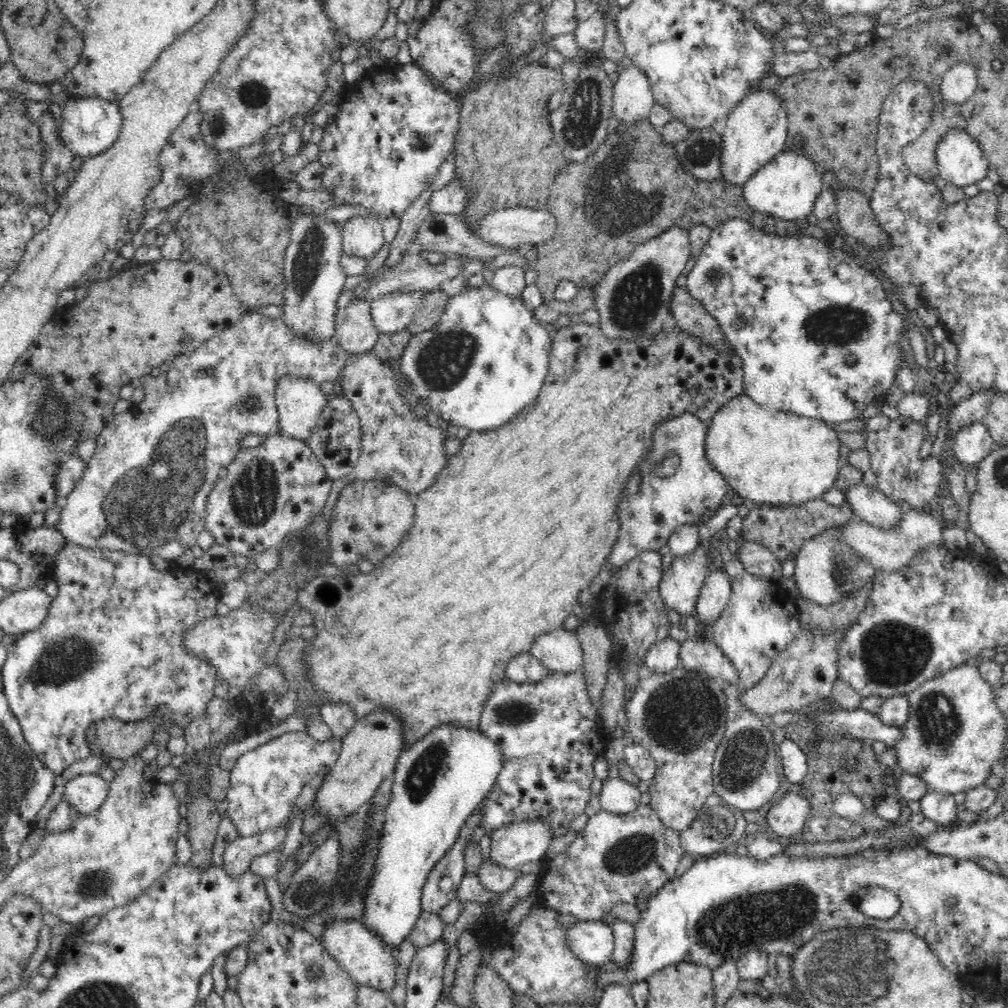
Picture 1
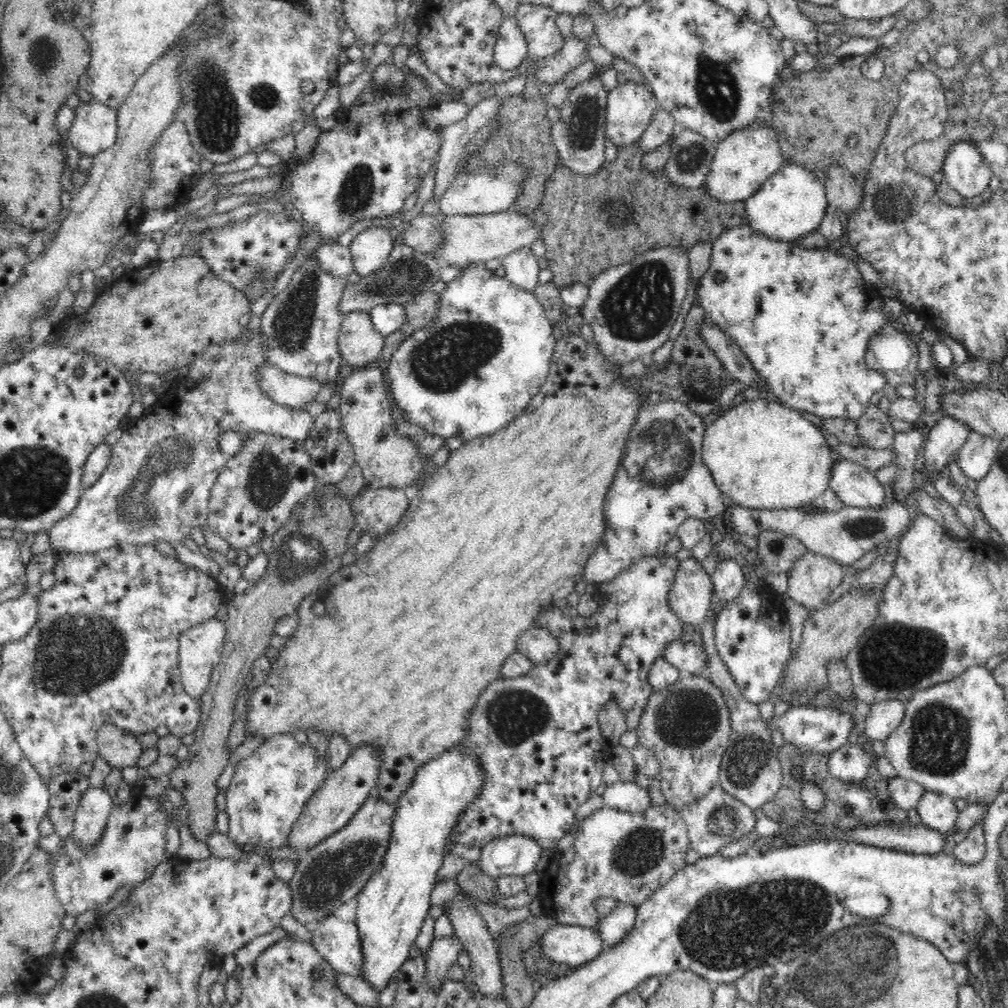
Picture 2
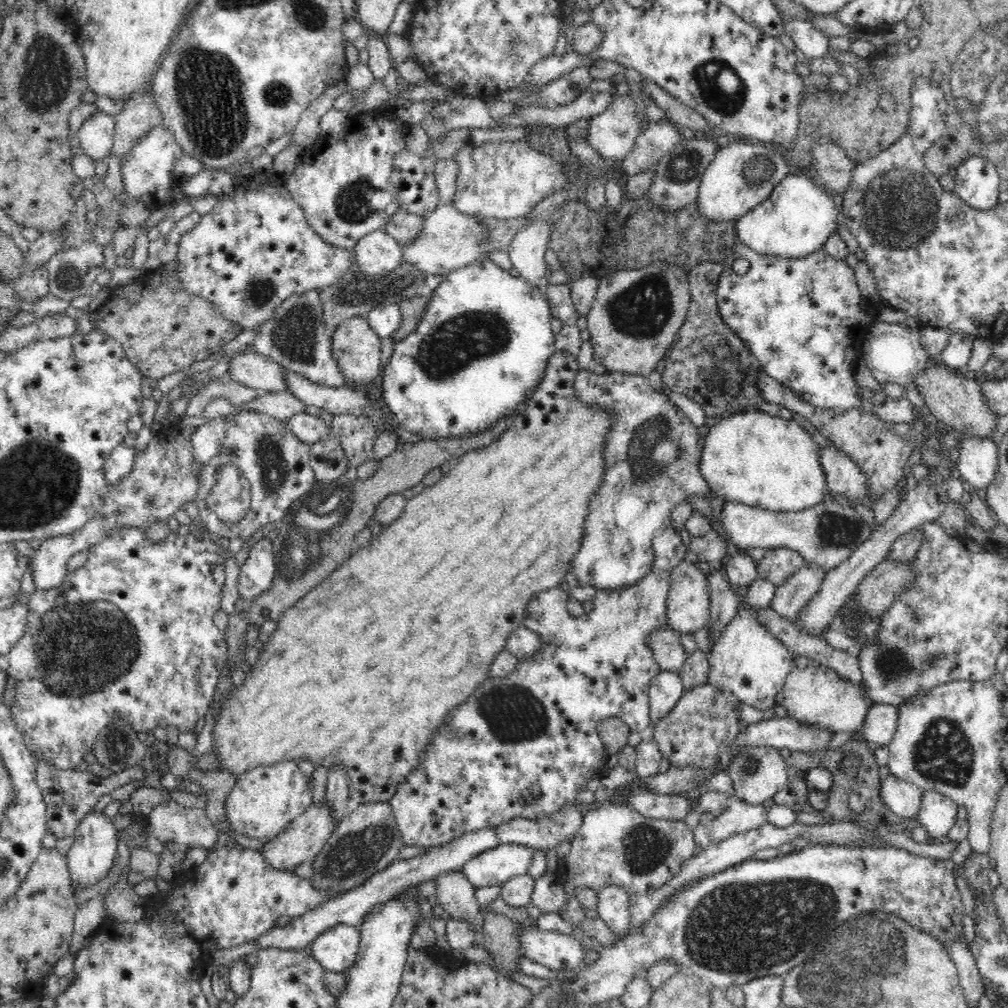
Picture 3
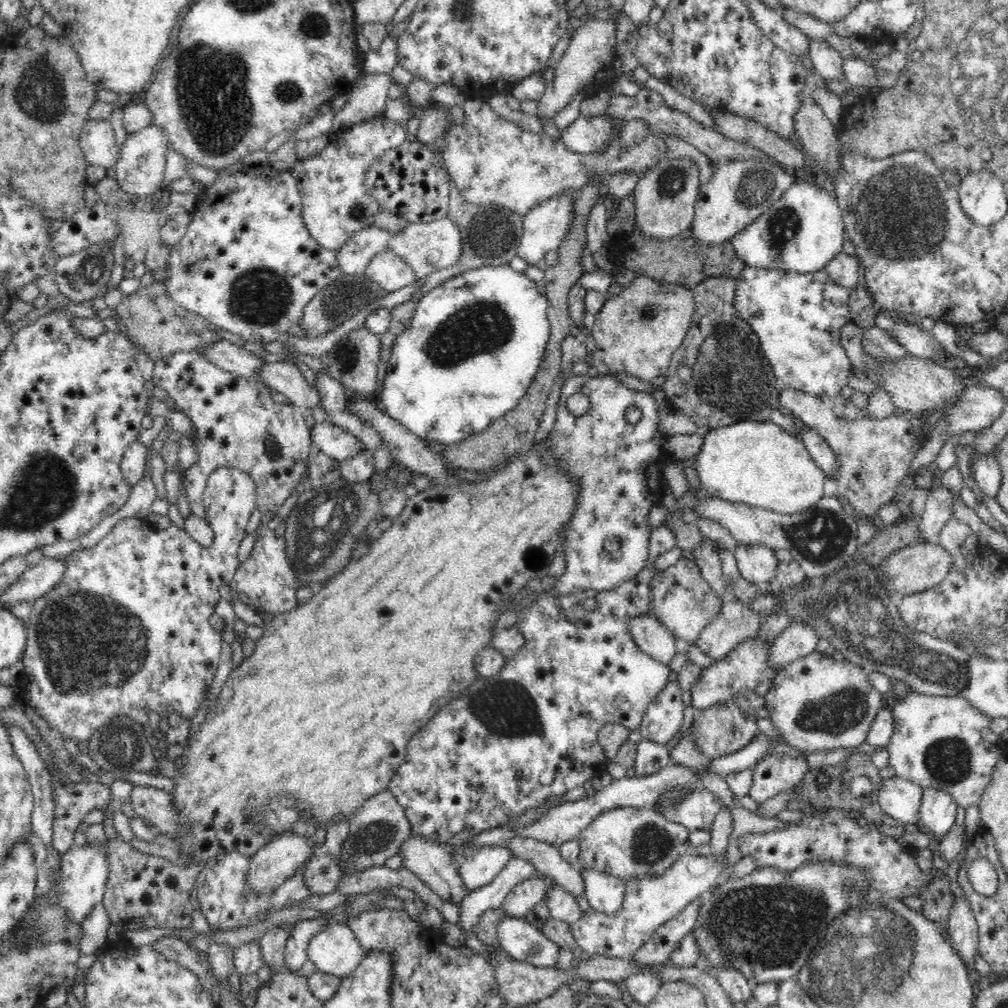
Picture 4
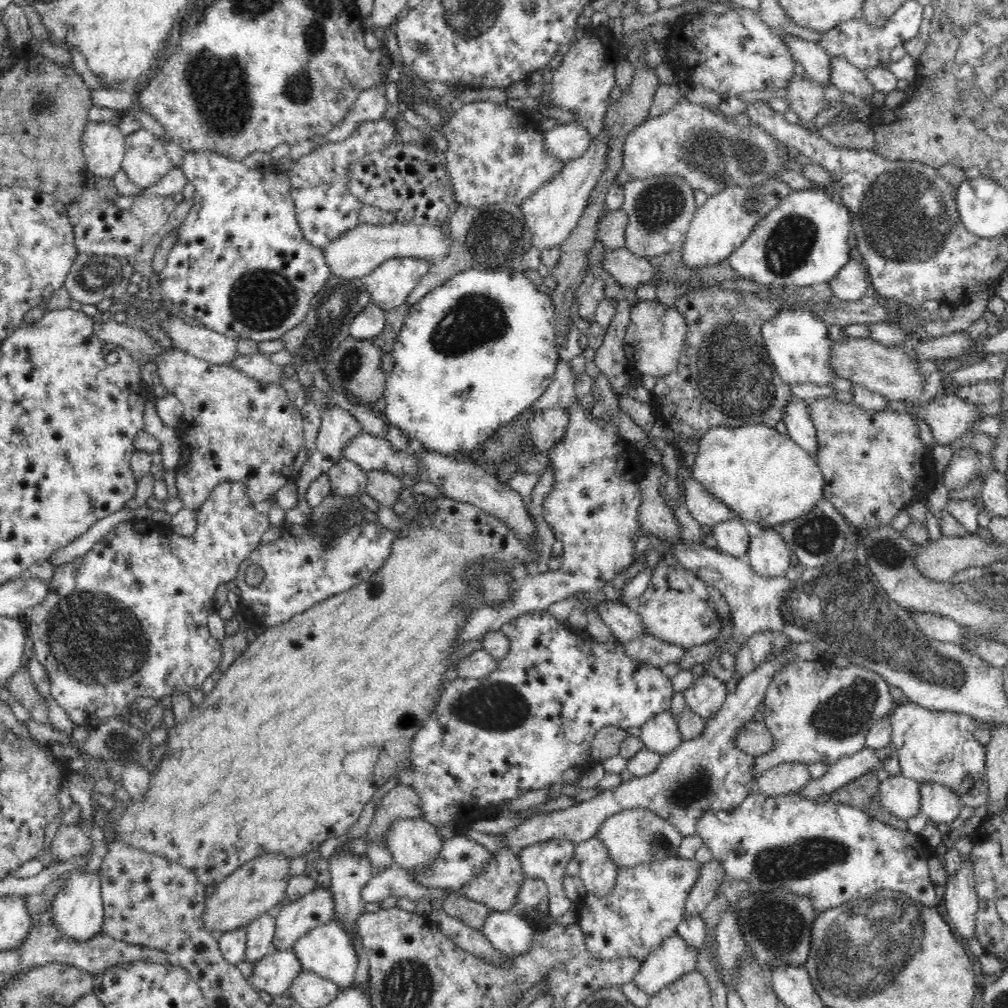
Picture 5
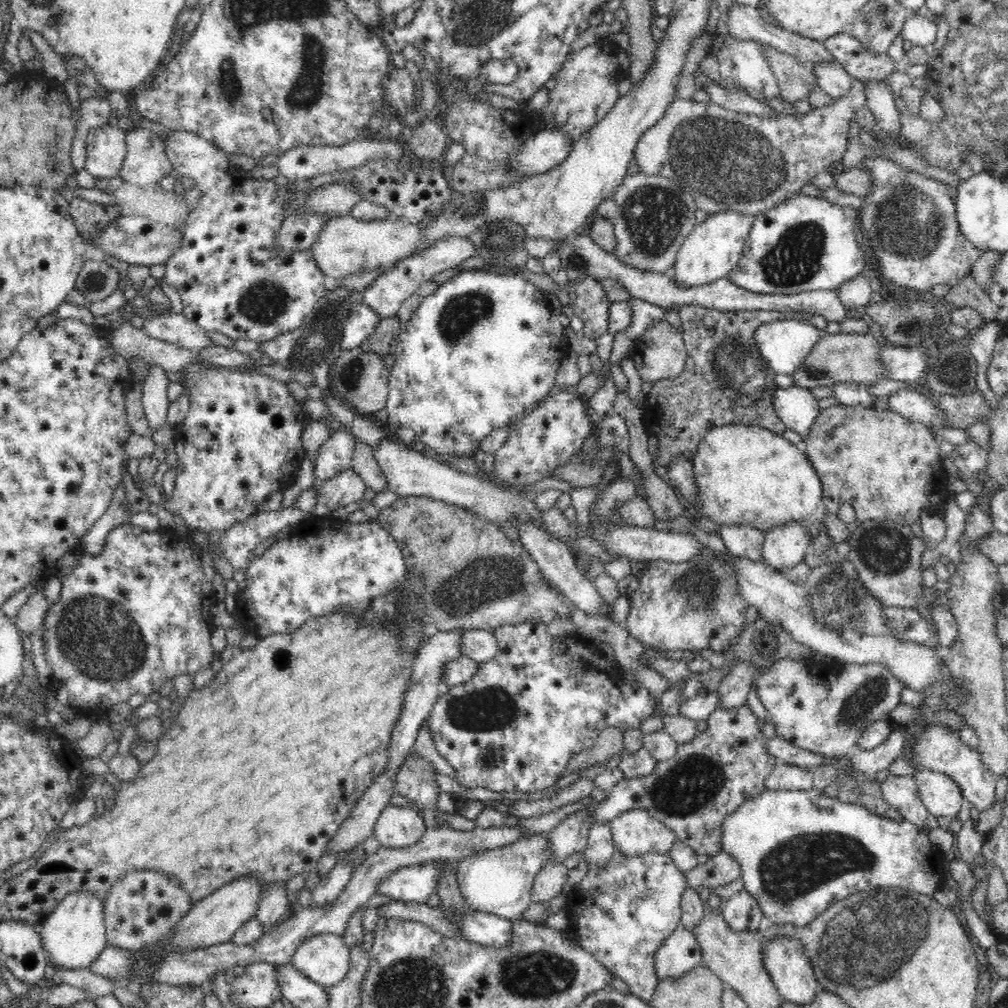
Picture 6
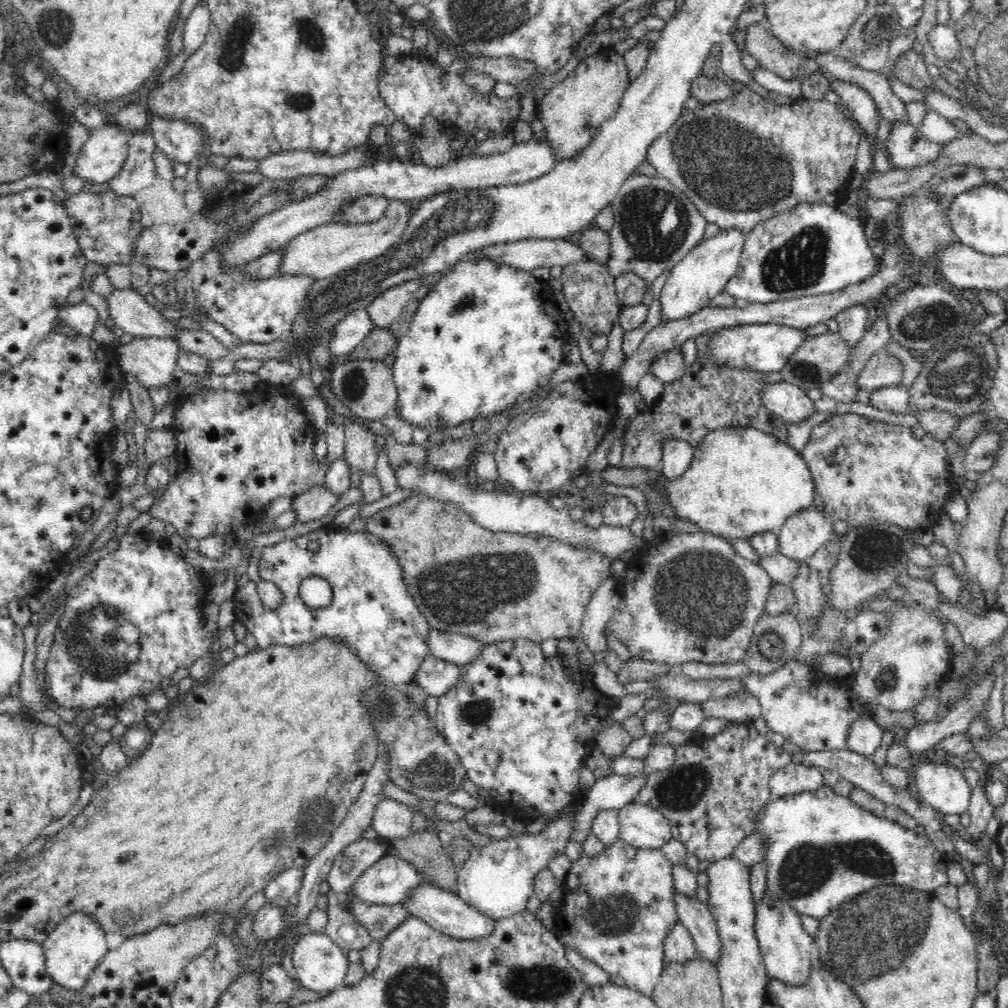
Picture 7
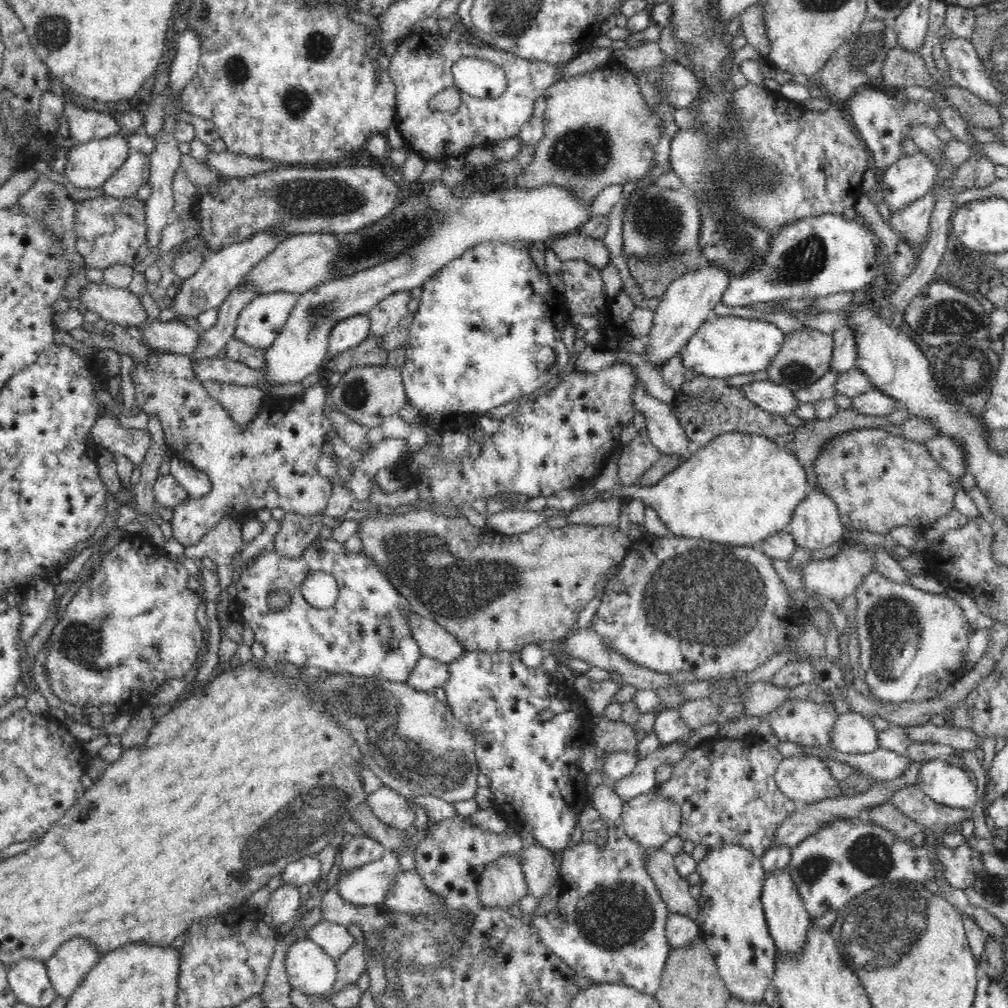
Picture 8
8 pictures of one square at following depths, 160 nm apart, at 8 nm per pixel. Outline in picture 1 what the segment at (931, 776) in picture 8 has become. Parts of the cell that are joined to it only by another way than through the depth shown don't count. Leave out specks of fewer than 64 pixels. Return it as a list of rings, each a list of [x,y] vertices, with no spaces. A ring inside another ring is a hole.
[[[929,791],[919,802],[924,815],[938,825],[952,823],[960,811],[955,795],[942,791]]]

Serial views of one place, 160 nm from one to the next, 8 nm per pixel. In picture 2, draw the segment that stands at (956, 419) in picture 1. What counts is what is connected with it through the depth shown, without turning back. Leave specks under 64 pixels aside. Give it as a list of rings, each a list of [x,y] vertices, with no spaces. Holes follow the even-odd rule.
[[[943,415],[935,426],[930,428],[924,450],[924,474],[928,480],[944,473],[952,454],[966,442],[970,427],[950,415]]]

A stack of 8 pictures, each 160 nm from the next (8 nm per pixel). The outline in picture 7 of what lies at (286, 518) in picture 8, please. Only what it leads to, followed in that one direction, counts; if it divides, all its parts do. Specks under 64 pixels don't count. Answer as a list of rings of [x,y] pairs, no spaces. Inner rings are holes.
[[[316,485],[292,502],[291,508],[296,512],[296,522],[308,522],[326,516],[340,500],[341,496],[329,491],[325,485]]]

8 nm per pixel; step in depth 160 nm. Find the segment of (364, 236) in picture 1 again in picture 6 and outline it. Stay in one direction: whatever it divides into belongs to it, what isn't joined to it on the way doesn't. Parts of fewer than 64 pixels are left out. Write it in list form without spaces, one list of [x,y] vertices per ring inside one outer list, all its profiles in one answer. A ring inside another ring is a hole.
[[[450,235],[438,239],[431,247],[424,249],[424,252],[401,259],[396,266],[388,268],[386,272],[380,273],[371,285],[364,291],[362,302],[372,307],[380,318],[393,317],[397,314],[402,303],[412,296],[416,289],[423,284],[432,280],[436,274],[445,270],[452,269],[460,265],[463,261],[471,257],[476,257],[476,246],[470,242],[469,238]]]

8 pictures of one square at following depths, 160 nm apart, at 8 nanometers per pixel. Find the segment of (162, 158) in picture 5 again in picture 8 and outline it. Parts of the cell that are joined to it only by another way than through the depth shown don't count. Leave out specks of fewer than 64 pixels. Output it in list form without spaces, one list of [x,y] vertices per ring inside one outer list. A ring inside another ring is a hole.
[[[131,148],[124,165],[103,185],[105,196],[124,199],[137,194],[149,182],[151,162],[148,156]]]

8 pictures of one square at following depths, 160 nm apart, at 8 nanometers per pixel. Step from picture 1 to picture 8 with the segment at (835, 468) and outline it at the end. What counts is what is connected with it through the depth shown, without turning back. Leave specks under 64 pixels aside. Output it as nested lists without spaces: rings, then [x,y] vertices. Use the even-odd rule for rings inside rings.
[[[725,432],[712,441],[693,449],[693,455],[681,462],[654,486],[632,485],[621,490],[624,499],[643,500],[658,512],[660,520],[672,534],[679,537],[704,539],[737,547],[760,547],[771,534],[780,533],[788,524],[798,503],[810,491],[807,472],[794,453],[762,435]]]

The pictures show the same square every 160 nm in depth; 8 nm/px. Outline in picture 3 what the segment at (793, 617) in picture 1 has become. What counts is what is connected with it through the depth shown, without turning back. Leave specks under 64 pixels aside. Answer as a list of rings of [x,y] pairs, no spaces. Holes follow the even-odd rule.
[[[744,601],[722,631],[709,655],[708,684],[762,711],[774,706],[776,696],[791,672],[794,654],[757,620],[757,610]]]

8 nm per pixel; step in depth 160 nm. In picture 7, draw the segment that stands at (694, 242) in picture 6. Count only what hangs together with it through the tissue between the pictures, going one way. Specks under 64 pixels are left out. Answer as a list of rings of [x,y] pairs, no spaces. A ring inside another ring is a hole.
[[[723,228],[718,234],[708,238],[702,239],[685,258],[682,258],[676,267],[670,272],[667,280],[661,290],[659,301],[661,304],[662,319],[674,320],[687,317],[687,315],[694,314],[702,310],[708,304],[710,298],[718,296],[720,292],[725,290],[725,286],[731,278],[734,278],[741,262],[744,233],[738,228]]]

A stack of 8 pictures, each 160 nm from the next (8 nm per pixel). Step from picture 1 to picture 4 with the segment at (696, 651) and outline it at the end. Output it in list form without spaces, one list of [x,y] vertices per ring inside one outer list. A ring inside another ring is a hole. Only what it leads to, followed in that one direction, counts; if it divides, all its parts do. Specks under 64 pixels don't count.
[[[652,615],[632,618],[629,632],[640,650],[653,660],[669,666],[675,658],[679,641]]]

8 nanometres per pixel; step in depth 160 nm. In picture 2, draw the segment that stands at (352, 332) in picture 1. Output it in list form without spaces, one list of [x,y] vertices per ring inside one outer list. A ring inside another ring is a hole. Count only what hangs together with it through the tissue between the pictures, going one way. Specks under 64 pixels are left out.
[[[368,311],[349,312],[341,321],[338,346],[348,366],[365,367],[380,358],[385,338],[375,330]]]

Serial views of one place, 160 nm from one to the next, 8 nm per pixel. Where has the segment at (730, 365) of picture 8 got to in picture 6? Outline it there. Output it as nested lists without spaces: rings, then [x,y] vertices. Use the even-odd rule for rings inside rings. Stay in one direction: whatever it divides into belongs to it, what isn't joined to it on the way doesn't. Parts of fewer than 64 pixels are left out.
[[[780,319],[758,327],[754,332],[754,339],[756,339],[756,347],[758,347],[758,351],[766,361],[771,373],[792,375],[799,366],[804,364],[804,360],[814,350],[822,335],[822,332],[810,321]]]

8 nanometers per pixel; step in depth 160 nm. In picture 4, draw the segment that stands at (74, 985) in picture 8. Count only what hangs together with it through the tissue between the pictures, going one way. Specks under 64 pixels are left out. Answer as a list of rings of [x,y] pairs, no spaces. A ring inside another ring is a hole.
[[[74,844],[61,856],[60,905],[78,926],[94,910],[96,904],[103,902],[109,872],[110,863],[104,844]]]

